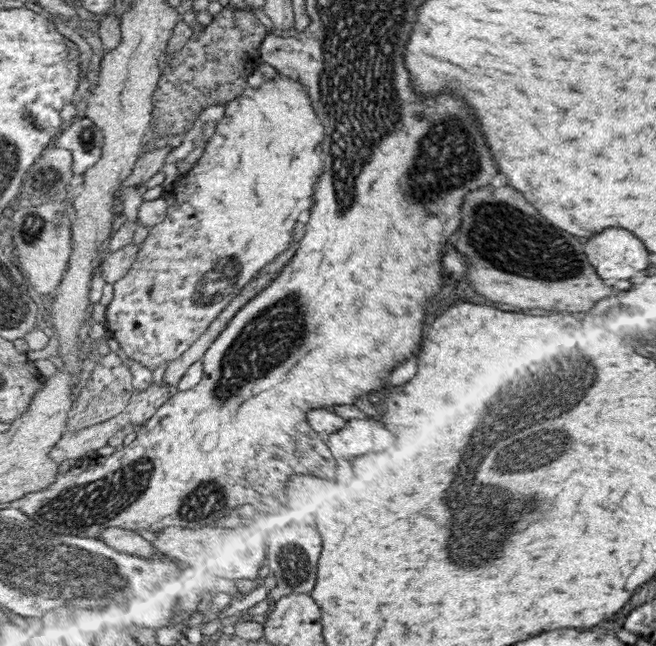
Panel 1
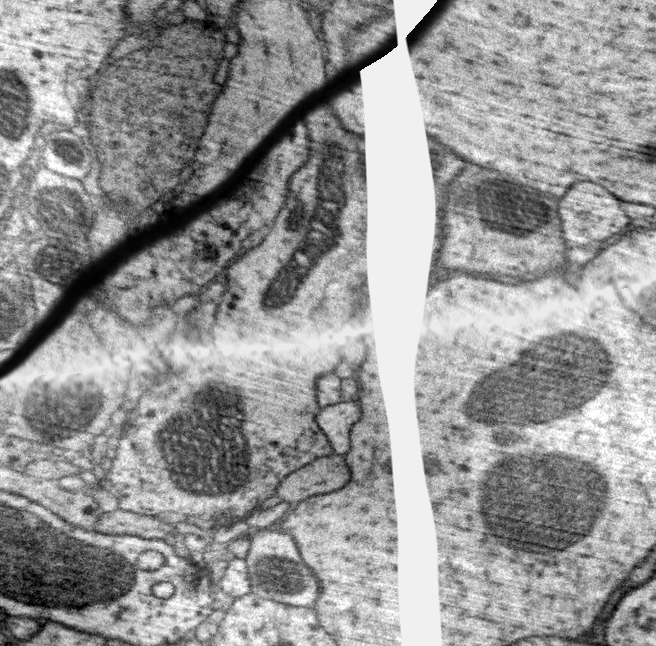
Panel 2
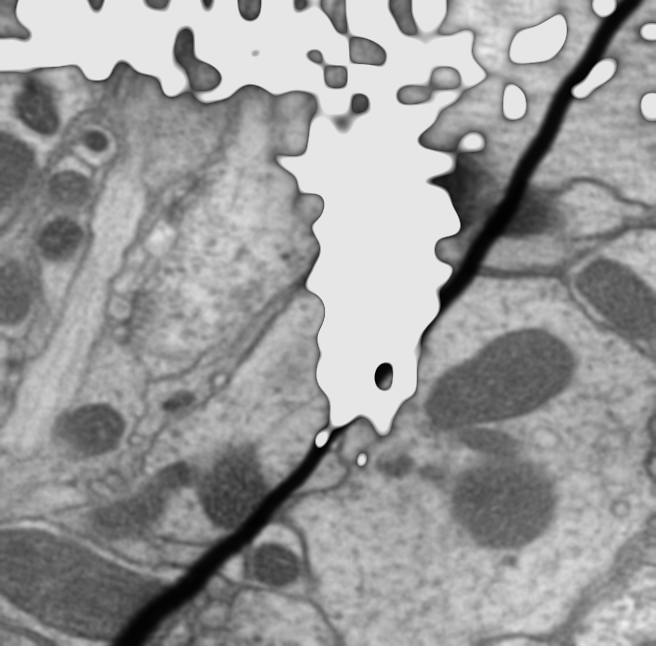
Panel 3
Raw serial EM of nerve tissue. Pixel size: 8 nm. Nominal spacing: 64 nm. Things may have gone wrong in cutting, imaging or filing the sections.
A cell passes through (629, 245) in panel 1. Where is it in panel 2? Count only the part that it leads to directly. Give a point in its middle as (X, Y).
(592, 212)

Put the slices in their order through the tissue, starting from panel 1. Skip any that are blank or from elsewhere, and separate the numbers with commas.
1, 3, 2

